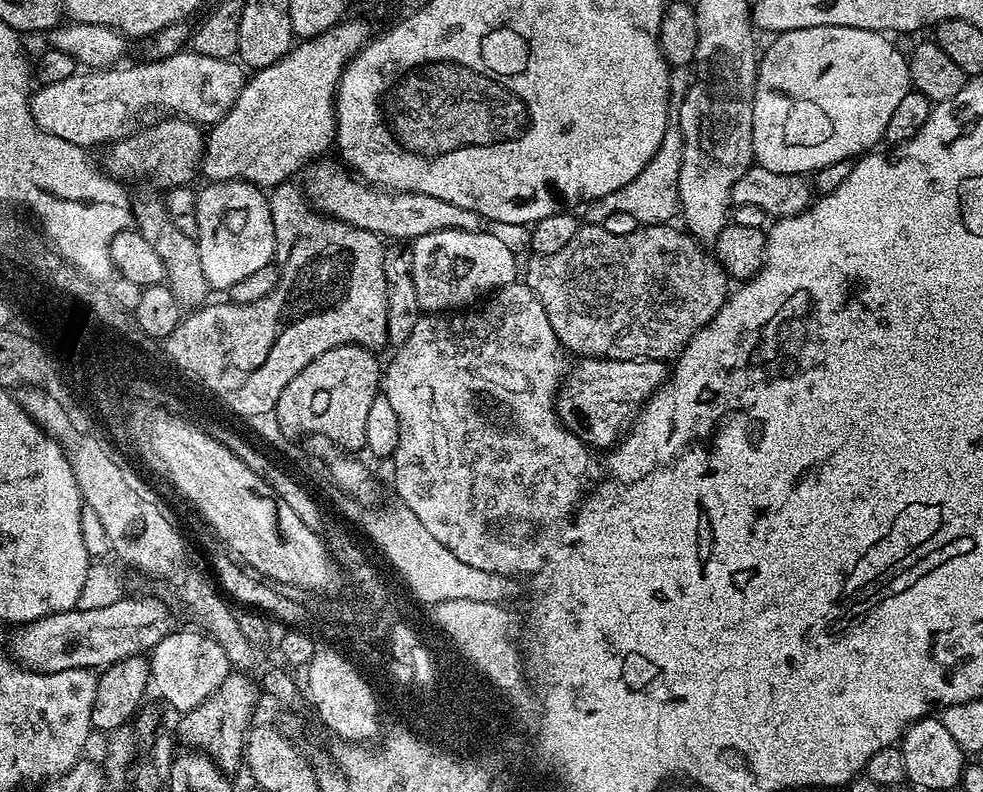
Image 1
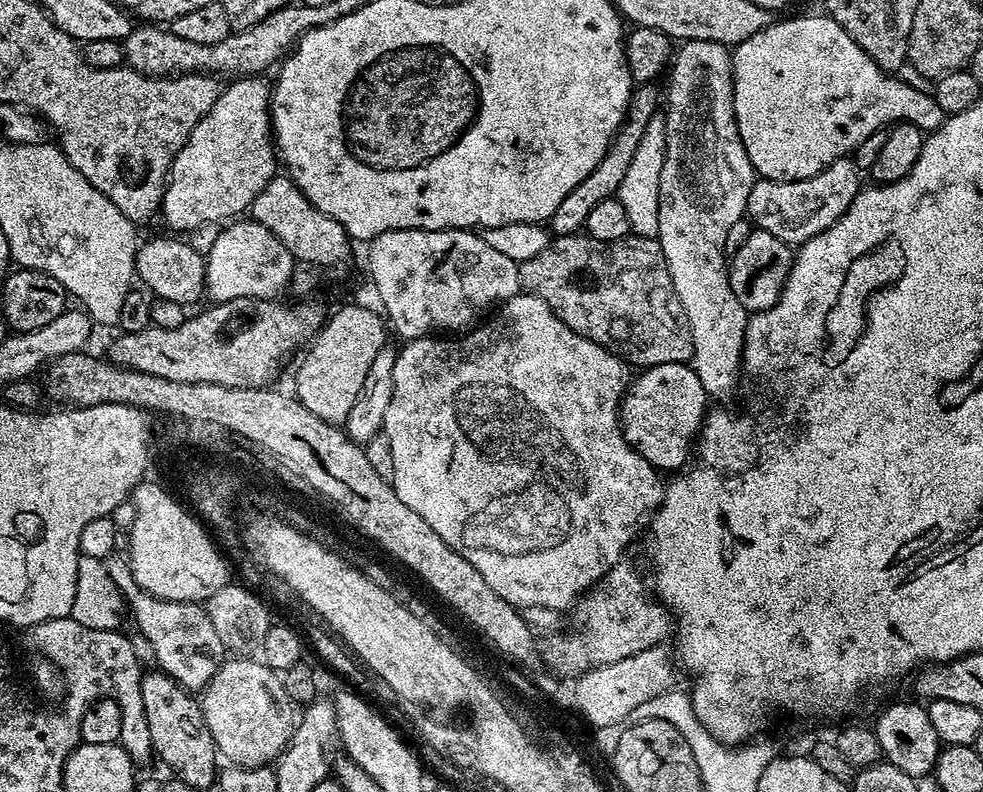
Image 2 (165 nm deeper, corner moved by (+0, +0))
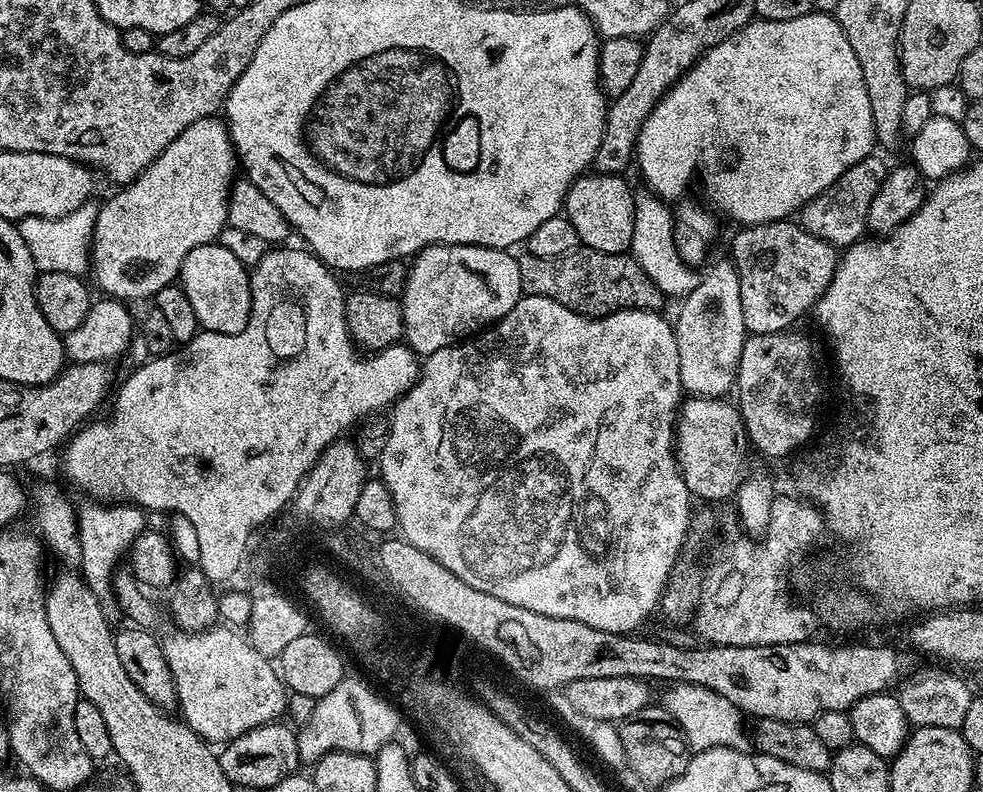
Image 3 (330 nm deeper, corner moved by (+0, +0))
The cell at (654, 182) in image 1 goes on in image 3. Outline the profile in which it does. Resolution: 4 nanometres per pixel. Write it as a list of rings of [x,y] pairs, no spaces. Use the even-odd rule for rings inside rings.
[[[637,191],[634,196],[636,209],[634,210],[634,234],[632,235],[630,255],[633,260],[640,263],[642,270],[650,278],[650,282],[654,282],[654,286],[658,286],[658,290],[663,292],[665,297],[683,298],[696,288],[697,273],[692,273],[695,271],[685,264],[684,259],[676,249],[673,209],[661,200],[655,192],[643,191]]]

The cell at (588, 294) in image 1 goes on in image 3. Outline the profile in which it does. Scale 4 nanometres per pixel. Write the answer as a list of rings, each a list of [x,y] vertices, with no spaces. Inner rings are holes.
[[[575,250],[567,256],[551,259],[524,254],[519,257],[519,274],[523,295],[549,297],[578,314],[593,318],[630,308],[660,310],[666,303],[664,293],[650,282],[640,263],[628,254]]]

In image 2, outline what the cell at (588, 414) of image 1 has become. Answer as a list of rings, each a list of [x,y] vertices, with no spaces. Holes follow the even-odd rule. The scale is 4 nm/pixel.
[[[691,363],[659,364],[644,368],[641,373],[637,380],[635,377],[629,383],[624,401],[620,403],[622,434],[629,446],[656,469],[683,469],[689,463],[688,455],[691,452],[693,455],[694,441],[700,435],[700,425],[710,408],[710,397],[702,386],[702,378],[698,378]]]

